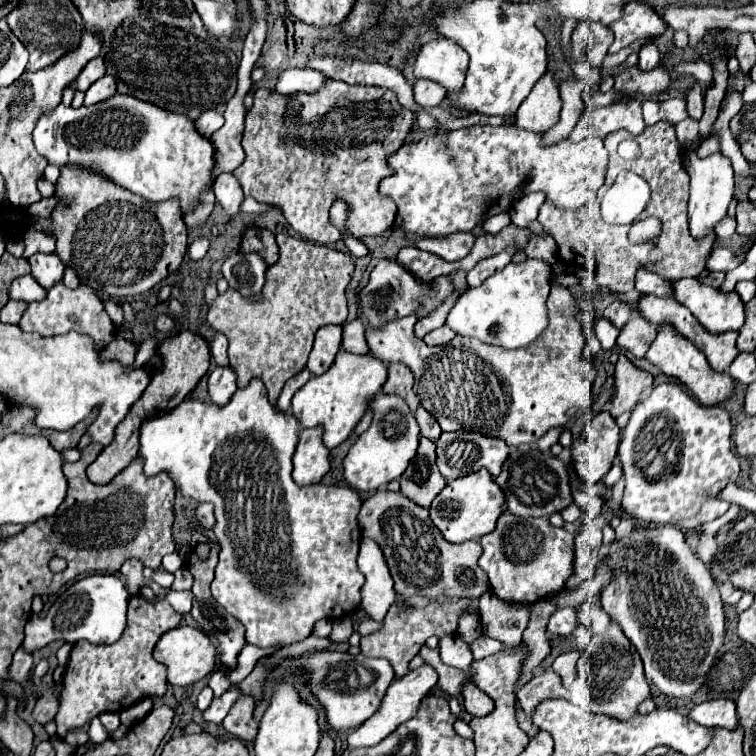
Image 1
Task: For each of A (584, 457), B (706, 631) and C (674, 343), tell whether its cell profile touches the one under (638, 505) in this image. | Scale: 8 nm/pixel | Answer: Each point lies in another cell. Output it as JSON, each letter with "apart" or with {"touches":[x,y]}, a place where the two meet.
{"A":{"touches":[619,443]},"B":{"touches":[664,524]},"C":{"touches":[694,395]}}

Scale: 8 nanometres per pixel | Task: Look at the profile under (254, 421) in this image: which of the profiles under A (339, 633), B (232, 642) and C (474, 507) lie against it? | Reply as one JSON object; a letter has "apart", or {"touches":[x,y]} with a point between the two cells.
{"A":{"touches":[341,617]},"B":{"touches":[218,601]},"C":"apart"}

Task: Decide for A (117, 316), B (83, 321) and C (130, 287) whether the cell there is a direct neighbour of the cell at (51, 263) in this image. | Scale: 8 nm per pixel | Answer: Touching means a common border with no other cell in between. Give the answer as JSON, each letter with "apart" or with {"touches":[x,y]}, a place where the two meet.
{"A":"apart","B":{"touches":[54,285]},"C":{"touches":[60,258]}}

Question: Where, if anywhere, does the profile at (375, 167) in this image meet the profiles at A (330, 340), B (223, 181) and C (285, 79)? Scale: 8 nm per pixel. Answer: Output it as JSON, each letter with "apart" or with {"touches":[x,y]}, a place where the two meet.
{"A":"apart","B":{"touches":[239,184]},"C":{"touches":[302,91]}}

